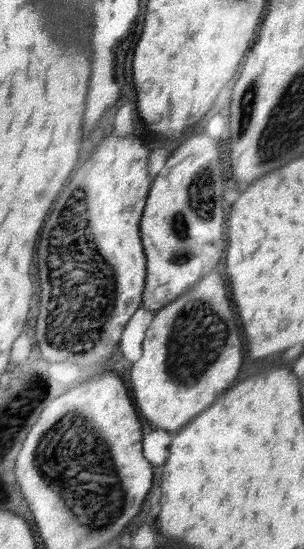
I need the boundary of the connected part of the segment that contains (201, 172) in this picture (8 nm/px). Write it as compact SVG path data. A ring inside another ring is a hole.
M195 133L182 141L153 180L140 221L146 259L142 306L155 312L209 275L225 249L224 183L219 147L223 141Z

